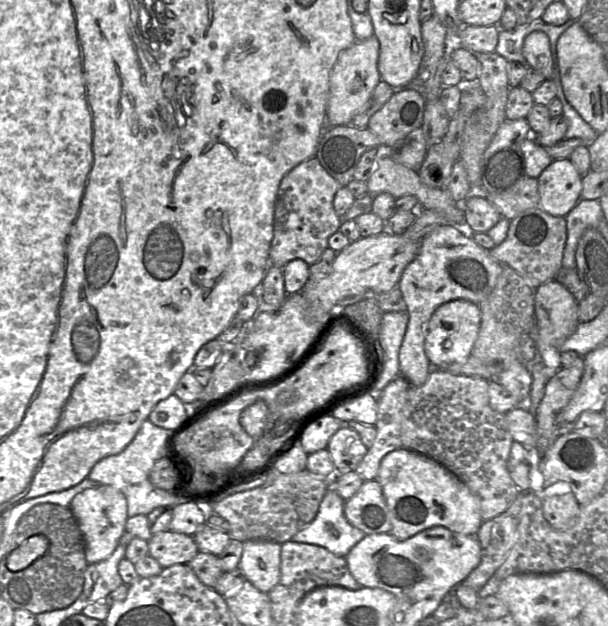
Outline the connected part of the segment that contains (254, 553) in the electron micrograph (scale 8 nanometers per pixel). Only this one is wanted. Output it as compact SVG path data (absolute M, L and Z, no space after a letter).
M271 540L243 542L238 568L256 589L268 594L280 581L281 544Z

